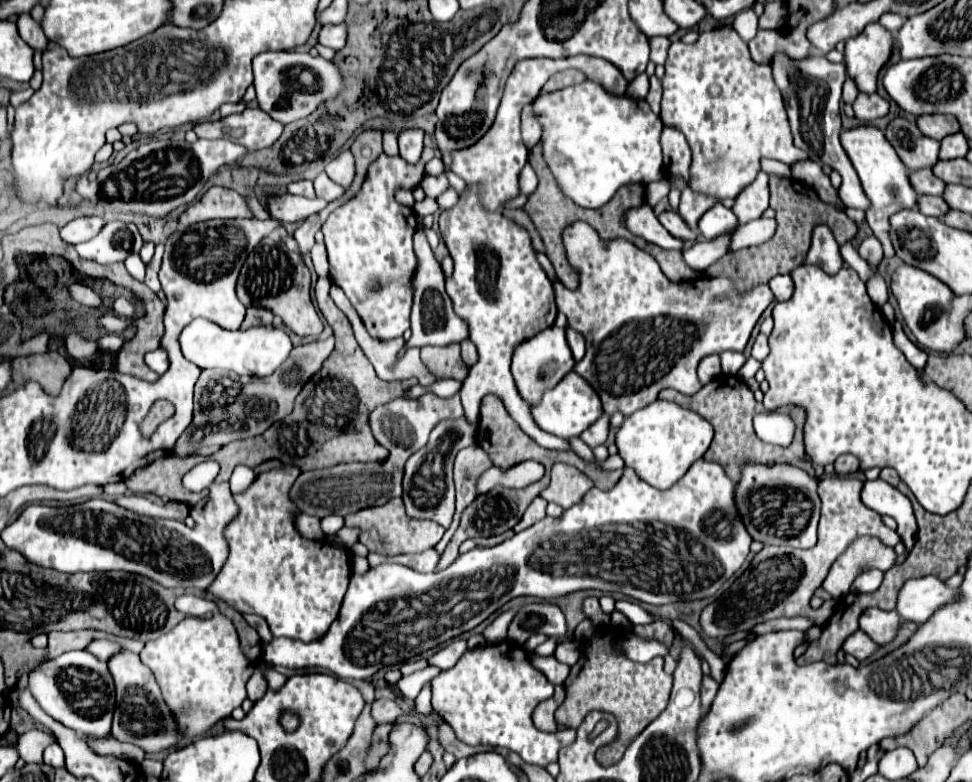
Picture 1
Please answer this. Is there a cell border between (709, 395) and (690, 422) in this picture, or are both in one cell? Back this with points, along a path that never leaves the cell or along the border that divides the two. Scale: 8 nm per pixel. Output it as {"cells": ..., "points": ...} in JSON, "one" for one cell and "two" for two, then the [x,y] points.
{"cells":"two","points":[[658,398],[673,401],[673,403],[677,403],[677,405],[681,405],[685,409],[690,409],[711,423],[714,427],[714,437],[703,458]]}

